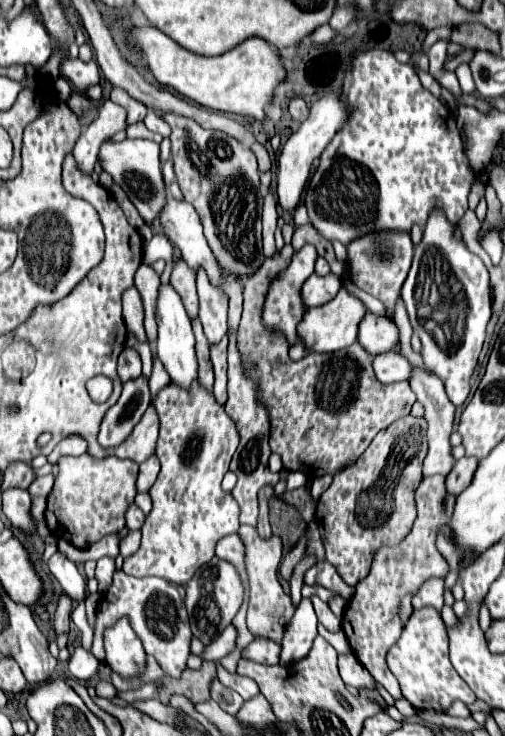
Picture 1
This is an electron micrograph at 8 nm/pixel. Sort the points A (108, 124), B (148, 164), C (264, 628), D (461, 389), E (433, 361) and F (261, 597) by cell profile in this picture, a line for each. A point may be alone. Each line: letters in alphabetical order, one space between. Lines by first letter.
A
B
C F
D E

